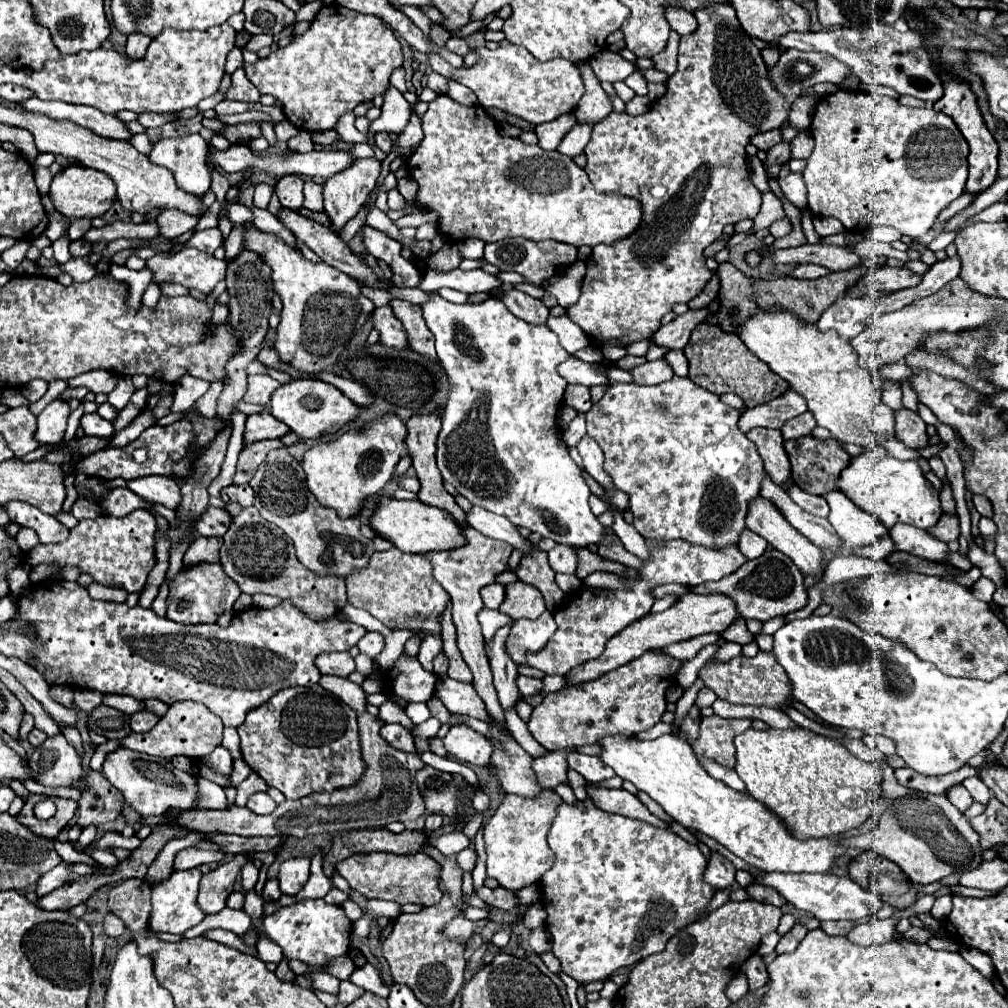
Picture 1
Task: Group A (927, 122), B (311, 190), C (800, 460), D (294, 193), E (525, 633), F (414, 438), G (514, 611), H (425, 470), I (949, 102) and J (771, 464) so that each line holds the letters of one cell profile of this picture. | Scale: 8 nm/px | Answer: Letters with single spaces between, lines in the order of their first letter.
A
B
C
D
E
F H
G
I
J

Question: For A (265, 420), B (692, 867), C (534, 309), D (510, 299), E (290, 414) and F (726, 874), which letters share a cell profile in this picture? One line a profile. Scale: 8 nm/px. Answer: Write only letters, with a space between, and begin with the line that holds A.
A
B
C D
E
F

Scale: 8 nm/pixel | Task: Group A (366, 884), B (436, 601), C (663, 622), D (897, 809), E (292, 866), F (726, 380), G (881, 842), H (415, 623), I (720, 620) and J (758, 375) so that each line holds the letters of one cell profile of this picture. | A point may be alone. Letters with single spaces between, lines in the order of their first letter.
A
B H
C I
D G
E
F J

